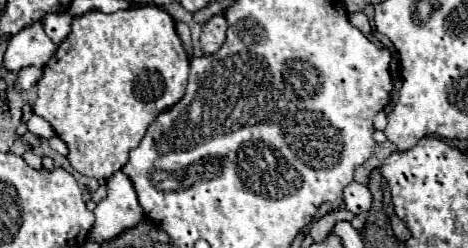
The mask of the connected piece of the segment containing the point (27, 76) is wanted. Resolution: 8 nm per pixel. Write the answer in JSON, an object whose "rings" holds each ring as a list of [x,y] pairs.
{"rings":[[[23,68],[19,74],[17,74],[17,90],[29,90],[33,84],[39,82],[39,78],[43,76],[43,70],[41,68]]]}

